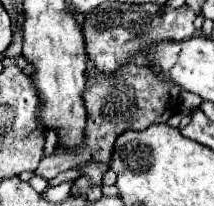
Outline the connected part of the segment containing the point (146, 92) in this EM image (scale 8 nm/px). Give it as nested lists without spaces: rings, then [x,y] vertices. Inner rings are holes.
[[[134,62],[126,64],[122,70],[114,74],[96,72],[94,66],[88,66],[86,76],[88,76],[86,90],[84,90],[84,104],[88,108],[86,146],[82,146],[78,152],[62,152],[60,148],[56,148],[52,156],[40,160],[40,166],[34,172],[36,176],[50,180],[64,170],[84,164],[86,160],[108,162],[114,140],[122,132],[144,130],[150,124],[168,120],[174,114],[172,104],[178,102],[178,96],[180,96],[180,90],[176,88],[176,84],[166,84],[166,80],[158,80],[158,76],[154,76],[154,70],[150,66],[138,66]]]

